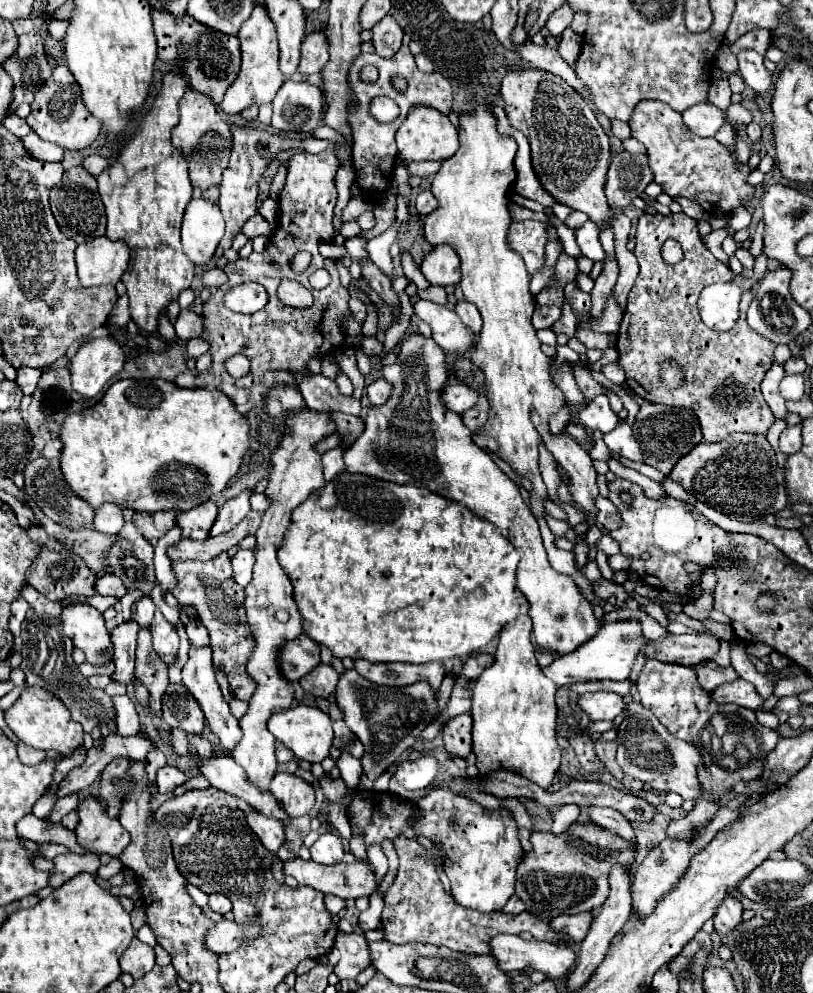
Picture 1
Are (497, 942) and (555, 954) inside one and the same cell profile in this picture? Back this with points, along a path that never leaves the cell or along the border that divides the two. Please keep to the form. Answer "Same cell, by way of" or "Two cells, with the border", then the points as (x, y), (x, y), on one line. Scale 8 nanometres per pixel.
Same cell, by way of (534, 953)

